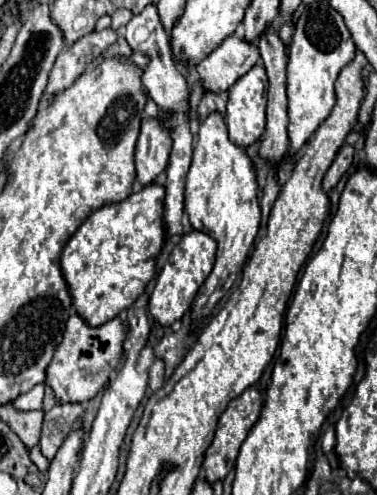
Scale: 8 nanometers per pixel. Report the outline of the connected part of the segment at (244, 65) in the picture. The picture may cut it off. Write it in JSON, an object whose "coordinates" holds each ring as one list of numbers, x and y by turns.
{"coordinates":[[228,37,194,69,200,75,204,91,224,93,256,65,258,57,260,55,256,45,250,45,236,37]]}

